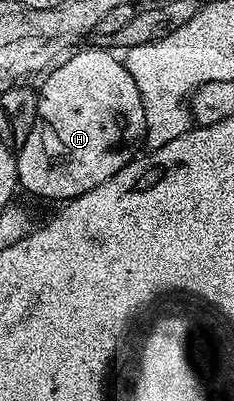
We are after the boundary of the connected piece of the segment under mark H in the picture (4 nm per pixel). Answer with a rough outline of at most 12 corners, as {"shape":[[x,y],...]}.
{"shape":[[81,50],[38,90],[19,187],[109,183],[146,133],[121,57]]}

